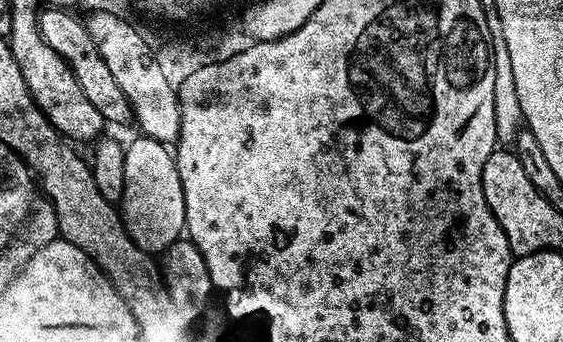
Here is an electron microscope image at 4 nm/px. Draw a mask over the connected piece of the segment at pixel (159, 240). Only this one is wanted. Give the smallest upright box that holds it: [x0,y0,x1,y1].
[120,136,186,256]

